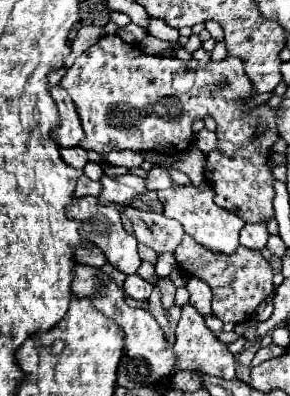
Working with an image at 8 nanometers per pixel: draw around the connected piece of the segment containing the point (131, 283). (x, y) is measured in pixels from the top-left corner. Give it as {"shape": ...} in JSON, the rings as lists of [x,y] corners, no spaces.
{"shape":[[[137,273],[135,275],[129,275],[125,279],[125,285],[123,287],[125,287],[125,293],[131,299],[137,299],[137,301],[147,301],[149,295],[151,295],[151,291],[153,291],[153,287],[147,281],[143,281]]]}

